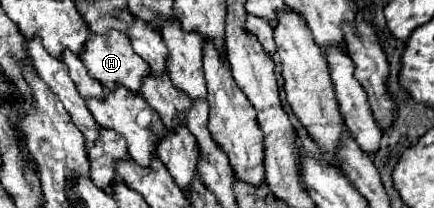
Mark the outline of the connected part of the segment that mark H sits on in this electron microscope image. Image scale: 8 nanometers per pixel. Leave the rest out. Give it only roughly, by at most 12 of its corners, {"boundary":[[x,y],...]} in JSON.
{"boundary":[[126,34],[92,36],[88,74],[110,92],[140,92],[150,66]]}

